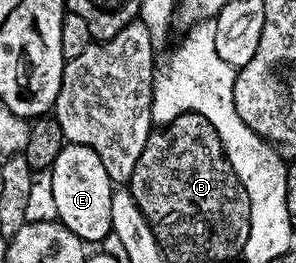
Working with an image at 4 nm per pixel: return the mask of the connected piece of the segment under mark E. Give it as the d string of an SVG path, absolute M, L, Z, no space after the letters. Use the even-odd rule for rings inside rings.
M64 143L57 162L50 168L53 178L53 199L57 202L58 221L88 245L98 245L111 231L111 194L113 185L101 158L89 146Z

